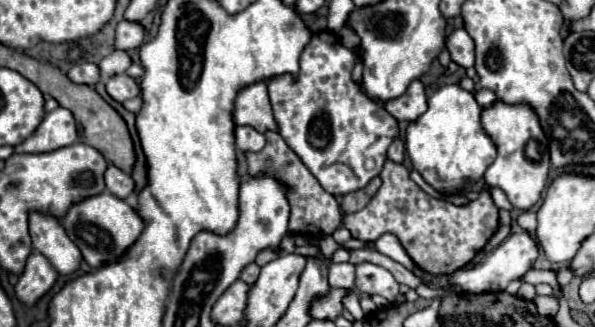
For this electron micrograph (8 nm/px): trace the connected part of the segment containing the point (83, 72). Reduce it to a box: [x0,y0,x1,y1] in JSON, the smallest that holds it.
[69,62,99,86]

